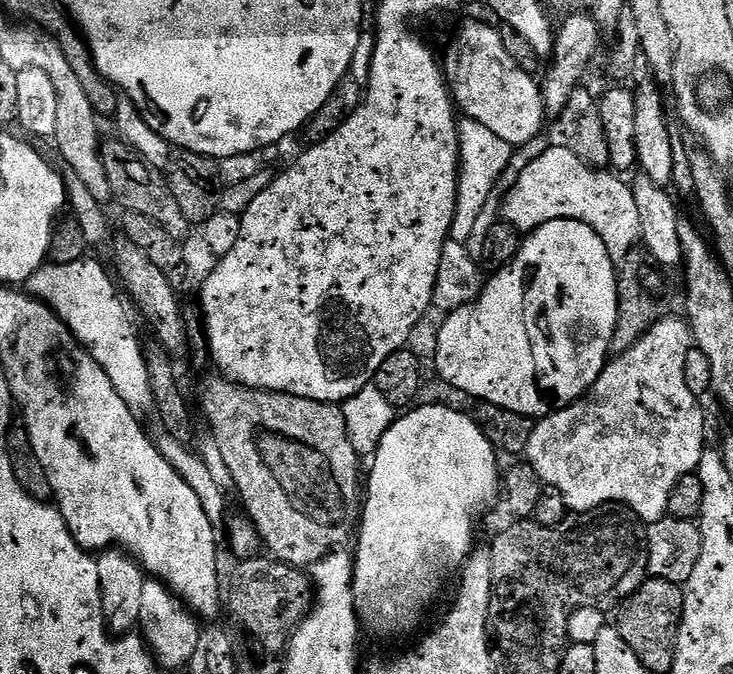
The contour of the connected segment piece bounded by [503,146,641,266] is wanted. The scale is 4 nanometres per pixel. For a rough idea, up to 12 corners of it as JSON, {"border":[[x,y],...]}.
{"border":[[563,146],[521,170],[504,200],[521,234],[577,220],[622,266],[638,202]]}

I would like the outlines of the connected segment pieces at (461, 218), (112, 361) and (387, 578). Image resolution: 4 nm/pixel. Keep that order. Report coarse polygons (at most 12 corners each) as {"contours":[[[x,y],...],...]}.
{"contours":[[[478,122],[460,129],[451,239],[471,241],[513,145]],[[45,263],[48,305],[132,412],[154,405],[144,348],[109,269]],[[444,404],[392,421],[366,476],[352,589],[396,636],[459,573],[502,496]]]}

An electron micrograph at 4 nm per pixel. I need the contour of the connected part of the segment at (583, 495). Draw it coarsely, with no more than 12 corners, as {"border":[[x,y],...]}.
{"border":[[687,319],[609,359],[526,453],[573,513],[668,516],[704,457]]}

